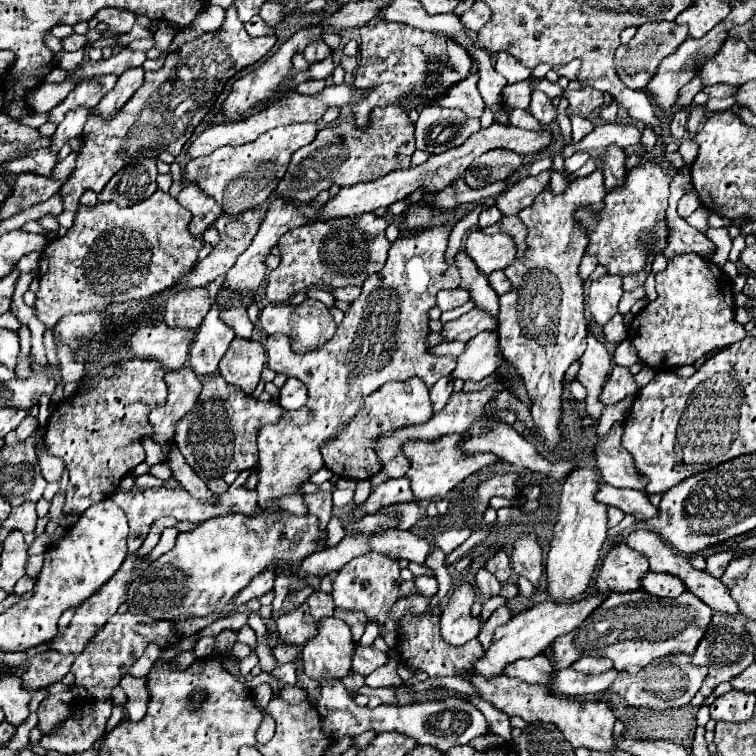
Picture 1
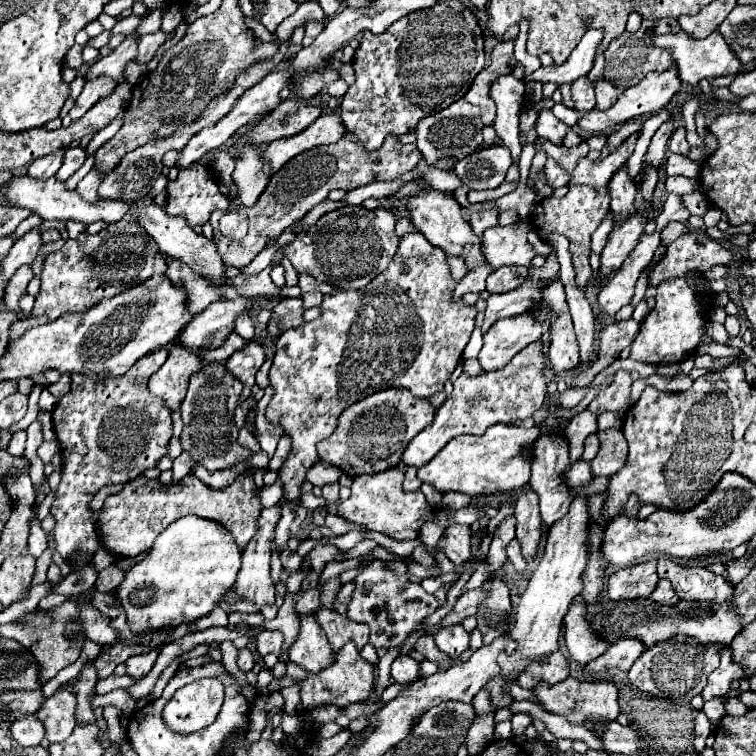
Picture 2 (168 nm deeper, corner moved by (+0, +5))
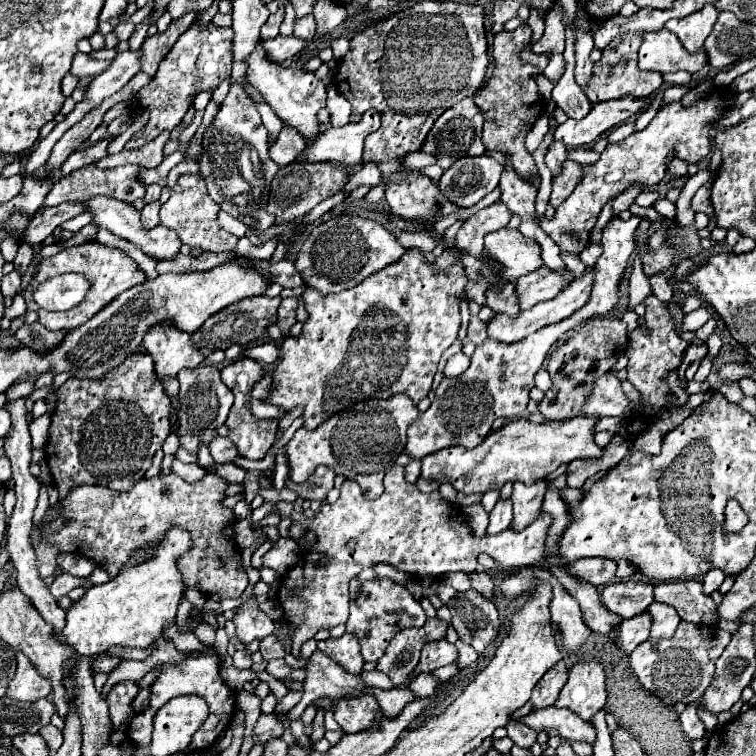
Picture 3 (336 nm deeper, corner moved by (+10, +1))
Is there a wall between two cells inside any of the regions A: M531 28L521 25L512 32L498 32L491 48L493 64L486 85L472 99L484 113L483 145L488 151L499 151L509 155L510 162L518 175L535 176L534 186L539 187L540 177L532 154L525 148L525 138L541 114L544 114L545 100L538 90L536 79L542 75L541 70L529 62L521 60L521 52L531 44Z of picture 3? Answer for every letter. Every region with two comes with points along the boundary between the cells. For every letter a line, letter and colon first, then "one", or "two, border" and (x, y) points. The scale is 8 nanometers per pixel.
A: one

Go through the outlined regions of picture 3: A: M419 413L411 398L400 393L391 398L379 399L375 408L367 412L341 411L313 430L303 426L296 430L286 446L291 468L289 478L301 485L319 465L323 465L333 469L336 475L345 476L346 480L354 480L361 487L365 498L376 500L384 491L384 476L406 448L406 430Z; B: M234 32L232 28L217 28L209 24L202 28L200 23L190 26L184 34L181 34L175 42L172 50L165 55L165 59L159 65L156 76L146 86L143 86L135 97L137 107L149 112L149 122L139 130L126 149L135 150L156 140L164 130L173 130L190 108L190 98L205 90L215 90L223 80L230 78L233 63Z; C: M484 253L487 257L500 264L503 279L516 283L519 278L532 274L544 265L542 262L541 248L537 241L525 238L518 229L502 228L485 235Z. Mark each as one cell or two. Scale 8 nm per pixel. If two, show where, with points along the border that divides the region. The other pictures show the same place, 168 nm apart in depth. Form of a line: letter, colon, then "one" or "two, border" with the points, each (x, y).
A: one
B: one
C: one

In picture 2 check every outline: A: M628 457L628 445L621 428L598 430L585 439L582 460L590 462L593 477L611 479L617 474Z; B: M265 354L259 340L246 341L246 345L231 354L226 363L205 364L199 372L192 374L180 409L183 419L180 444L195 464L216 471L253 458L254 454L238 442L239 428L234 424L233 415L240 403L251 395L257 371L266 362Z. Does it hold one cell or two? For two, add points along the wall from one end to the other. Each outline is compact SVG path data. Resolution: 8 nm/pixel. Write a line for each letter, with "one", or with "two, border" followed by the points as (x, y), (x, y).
A: two, border (596, 433), (599, 440), (598, 449), (590, 462)
B: two, border (224, 363), (223, 365), (241, 384), (240, 402)

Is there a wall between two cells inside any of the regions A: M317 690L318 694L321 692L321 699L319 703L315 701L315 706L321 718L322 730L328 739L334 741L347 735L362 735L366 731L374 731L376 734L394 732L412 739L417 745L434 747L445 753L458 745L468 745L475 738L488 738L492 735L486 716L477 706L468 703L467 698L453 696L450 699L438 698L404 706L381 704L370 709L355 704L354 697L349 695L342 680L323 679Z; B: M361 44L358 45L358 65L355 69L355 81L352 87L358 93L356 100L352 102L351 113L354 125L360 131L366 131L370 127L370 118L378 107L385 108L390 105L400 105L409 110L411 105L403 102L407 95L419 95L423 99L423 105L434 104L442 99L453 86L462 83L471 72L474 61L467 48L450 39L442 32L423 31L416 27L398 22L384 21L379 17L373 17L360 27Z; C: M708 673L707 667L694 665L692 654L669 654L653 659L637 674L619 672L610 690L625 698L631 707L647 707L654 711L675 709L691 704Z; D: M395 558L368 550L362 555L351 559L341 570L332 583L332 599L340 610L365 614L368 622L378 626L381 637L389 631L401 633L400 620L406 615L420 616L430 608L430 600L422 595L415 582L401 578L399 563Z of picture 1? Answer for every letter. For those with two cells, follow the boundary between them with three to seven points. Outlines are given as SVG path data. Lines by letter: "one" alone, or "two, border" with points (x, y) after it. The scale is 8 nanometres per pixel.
A: one
B: one
C: one
D: one

